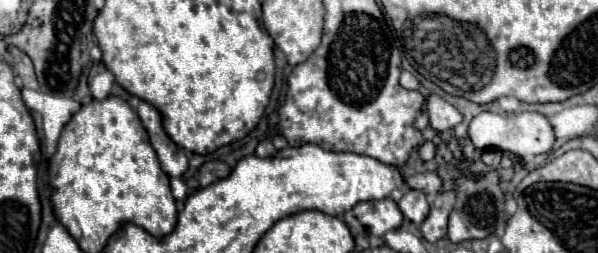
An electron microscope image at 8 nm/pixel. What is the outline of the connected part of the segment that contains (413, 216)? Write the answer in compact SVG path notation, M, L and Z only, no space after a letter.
M416 189L406 191L404 197L398 201L398 207L404 213L404 217L408 217L416 225L420 225L426 219L428 211L430 211L426 193L424 191L416 191Z

